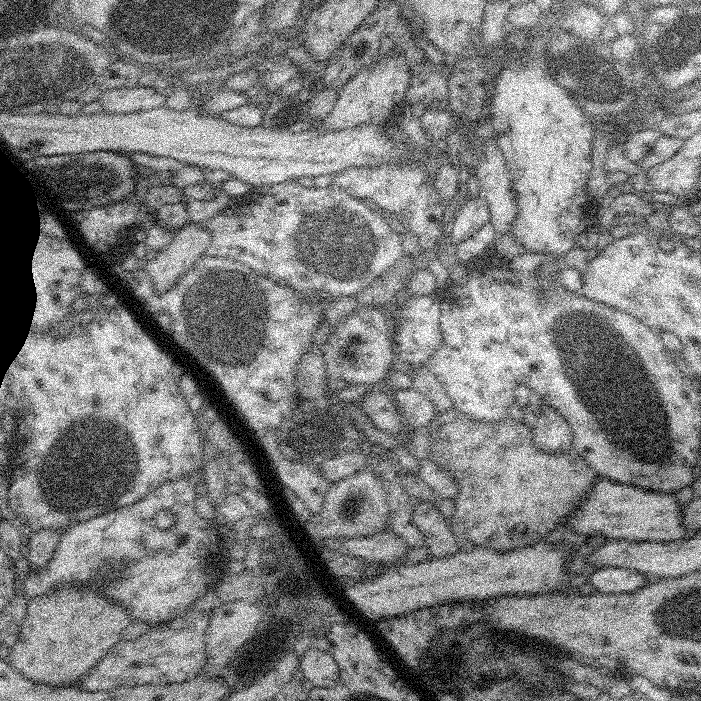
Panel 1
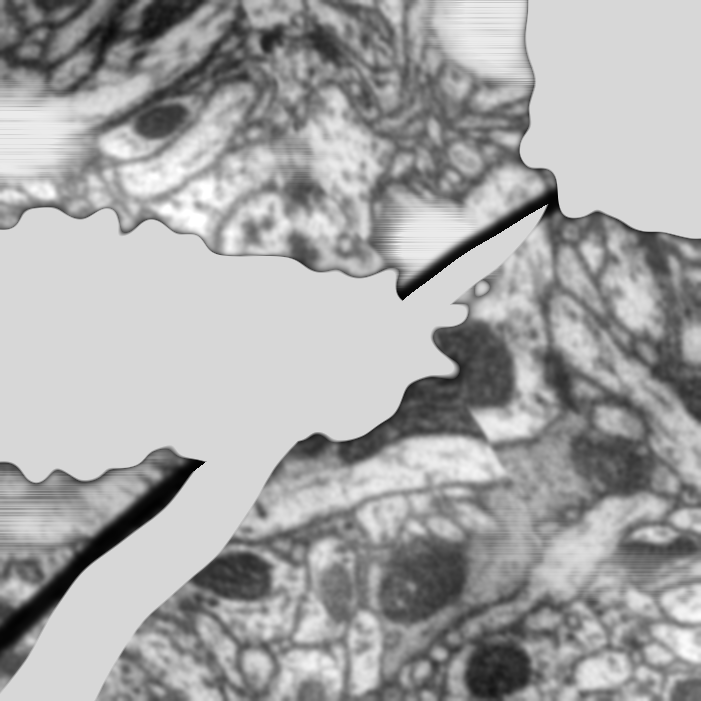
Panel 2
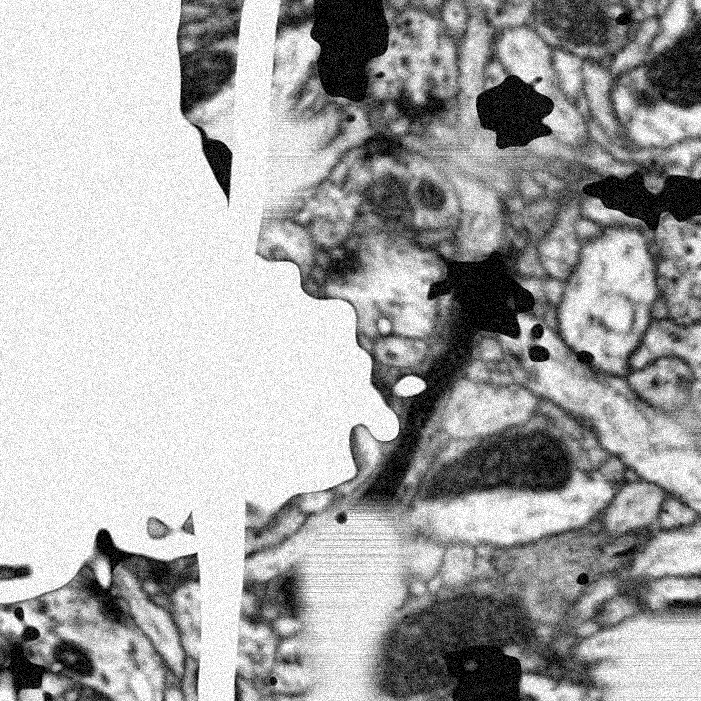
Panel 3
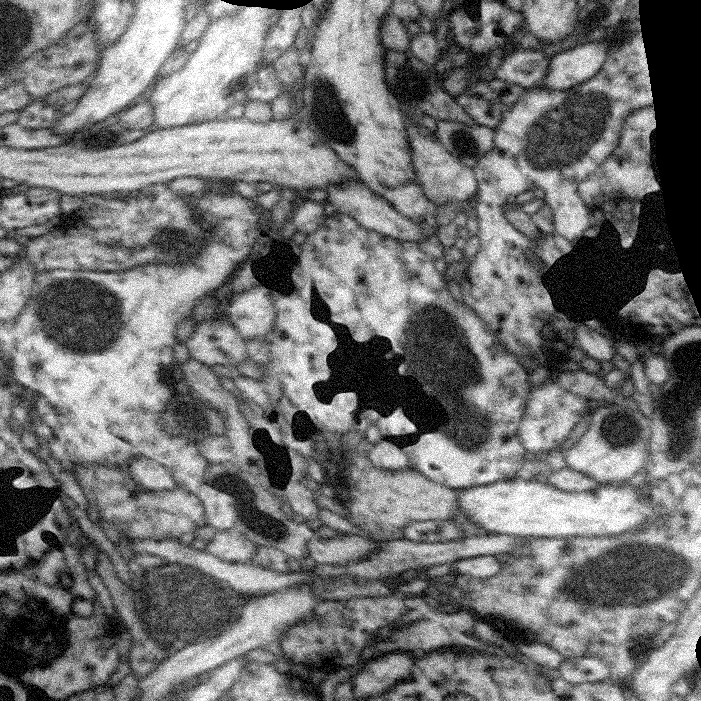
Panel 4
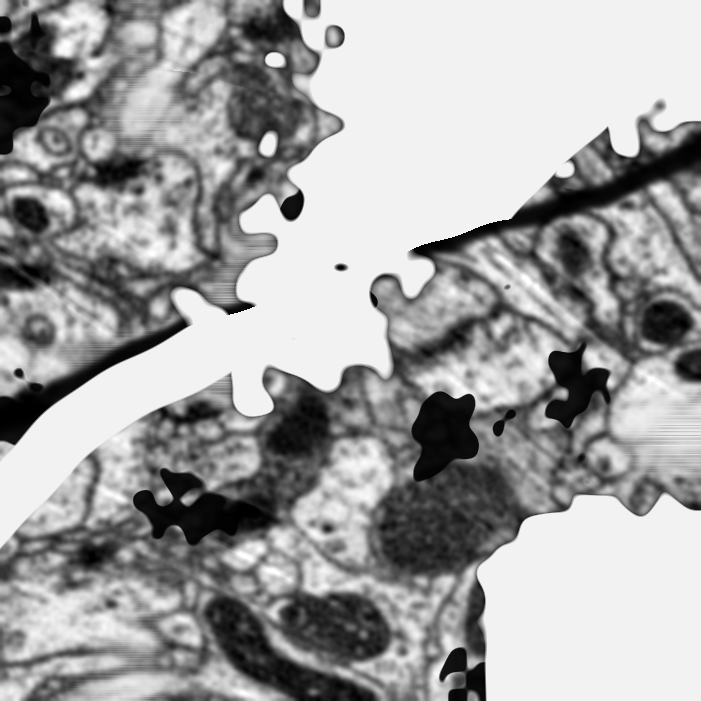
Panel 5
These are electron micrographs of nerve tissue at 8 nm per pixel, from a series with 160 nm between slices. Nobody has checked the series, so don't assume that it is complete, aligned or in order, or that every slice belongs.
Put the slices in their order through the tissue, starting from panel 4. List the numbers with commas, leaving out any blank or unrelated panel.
4, 1, 5, 3, 2

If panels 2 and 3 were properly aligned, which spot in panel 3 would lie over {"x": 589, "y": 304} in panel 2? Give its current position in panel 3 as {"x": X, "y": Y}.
{"x": 659, "y": 403}

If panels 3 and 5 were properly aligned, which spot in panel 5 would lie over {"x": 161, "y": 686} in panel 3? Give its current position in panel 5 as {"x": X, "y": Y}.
{"x": 179, "y": 634}

